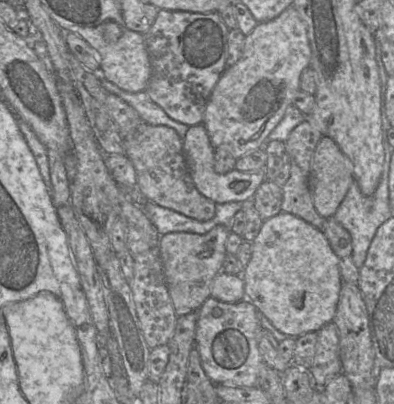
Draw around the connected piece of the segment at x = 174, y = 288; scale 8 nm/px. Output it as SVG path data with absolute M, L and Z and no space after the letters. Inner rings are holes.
M218 225L206 234L175 232L160 235L158 249L174 310L178 317L197 311L210 297L213 279L222 272L228 227Z

